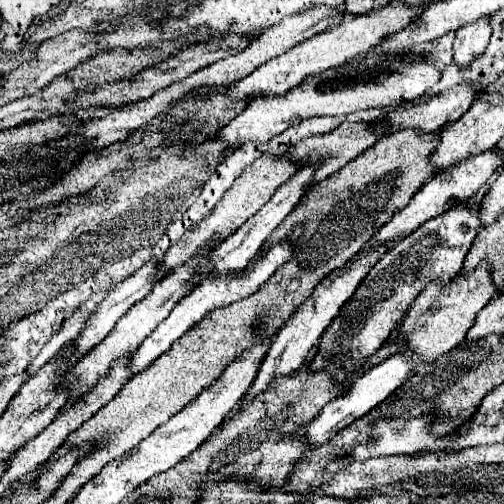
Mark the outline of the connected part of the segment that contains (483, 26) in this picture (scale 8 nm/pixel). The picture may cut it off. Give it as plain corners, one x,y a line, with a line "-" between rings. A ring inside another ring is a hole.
490,16
478,18
476,22
458,28
454,40
454,62
466,68
474,58
478,58
486,50
490,34
492,34

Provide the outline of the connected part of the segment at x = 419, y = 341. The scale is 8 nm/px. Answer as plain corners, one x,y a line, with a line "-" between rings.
482,260
472,272
458,274
446,284
438,278
430,280
424,292
412,302
398,336
406,338
404,348
412,344
416,352
420,352
422,358
418,366
436,360
438,356
442,356
442,352
456,348
466,338
466,332
472,328
476,314
498,294
498,288
492,280
492,270
494,268
486,260

